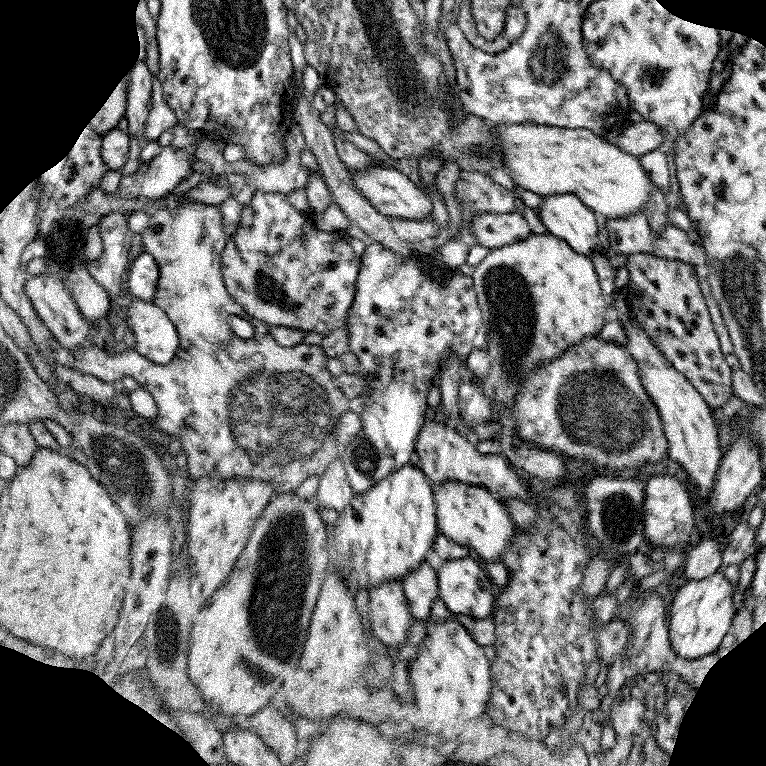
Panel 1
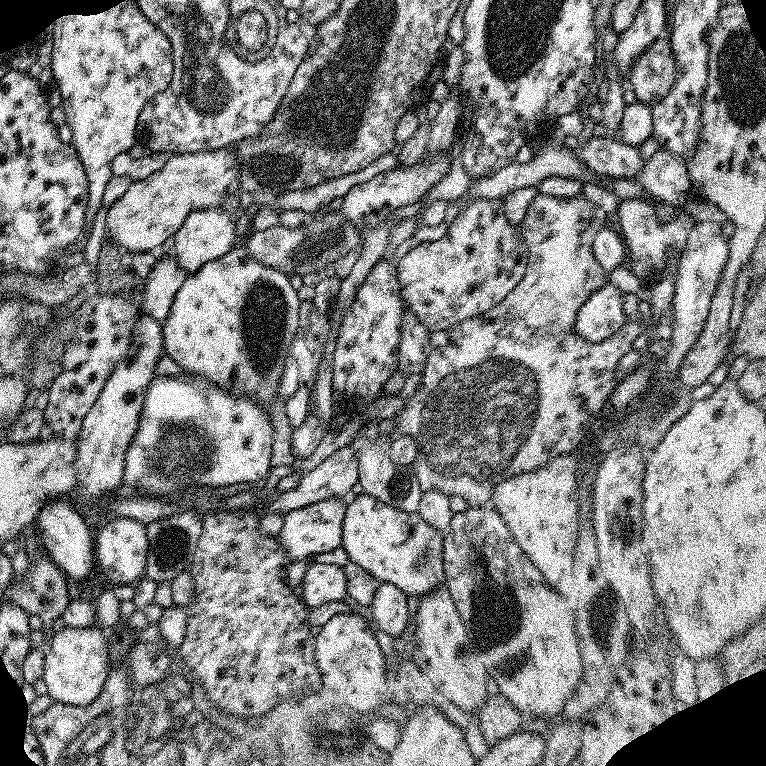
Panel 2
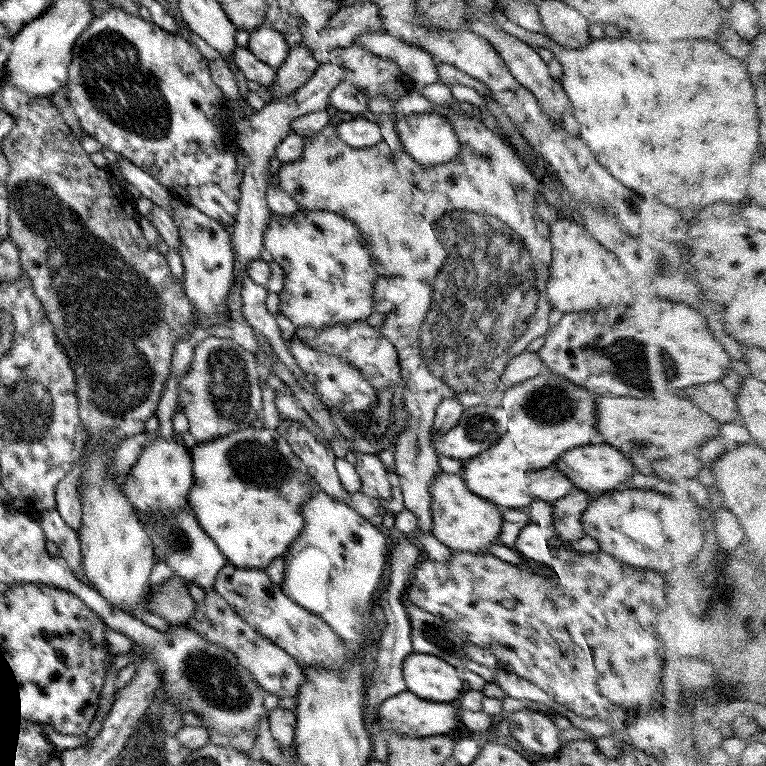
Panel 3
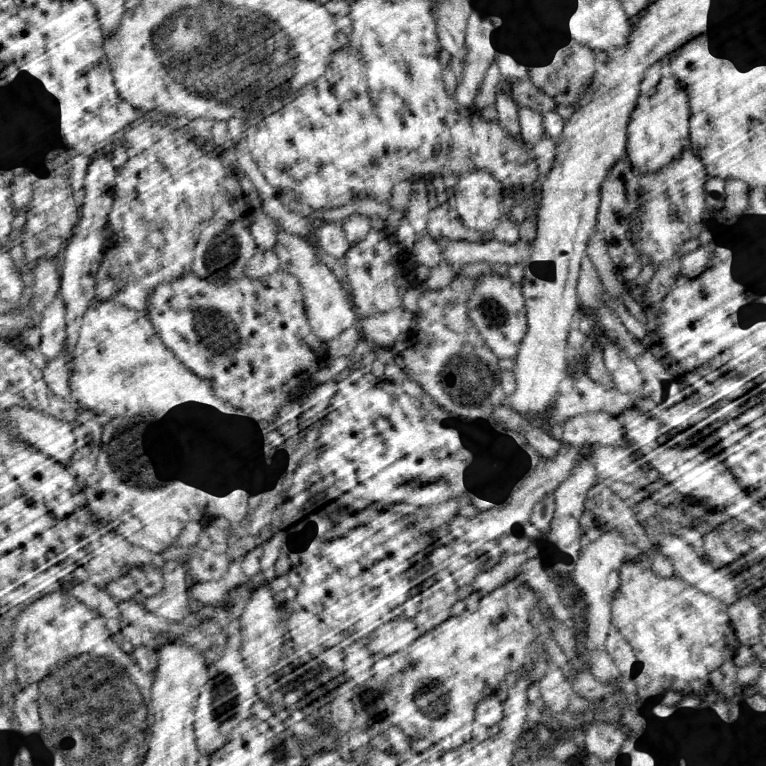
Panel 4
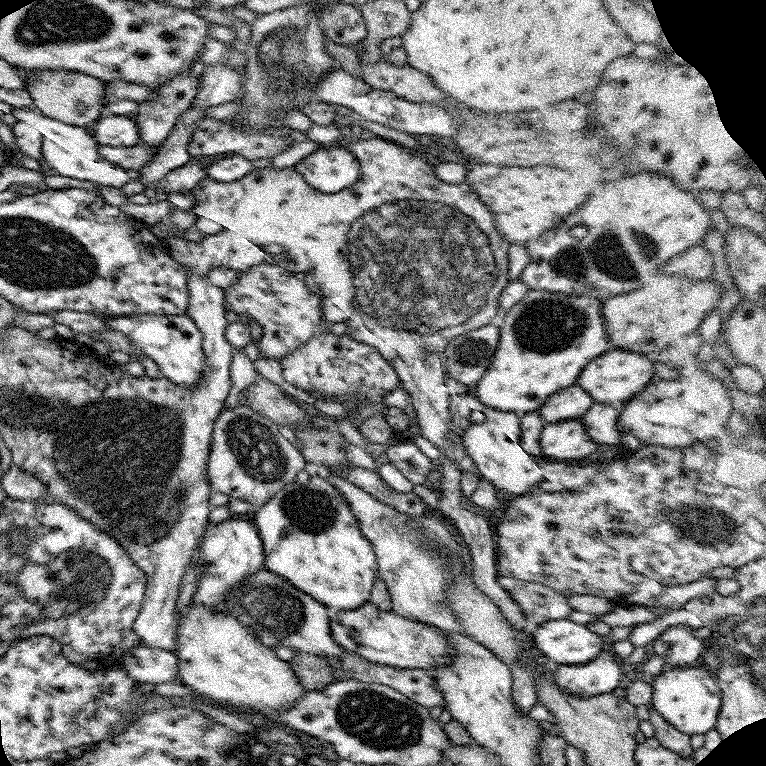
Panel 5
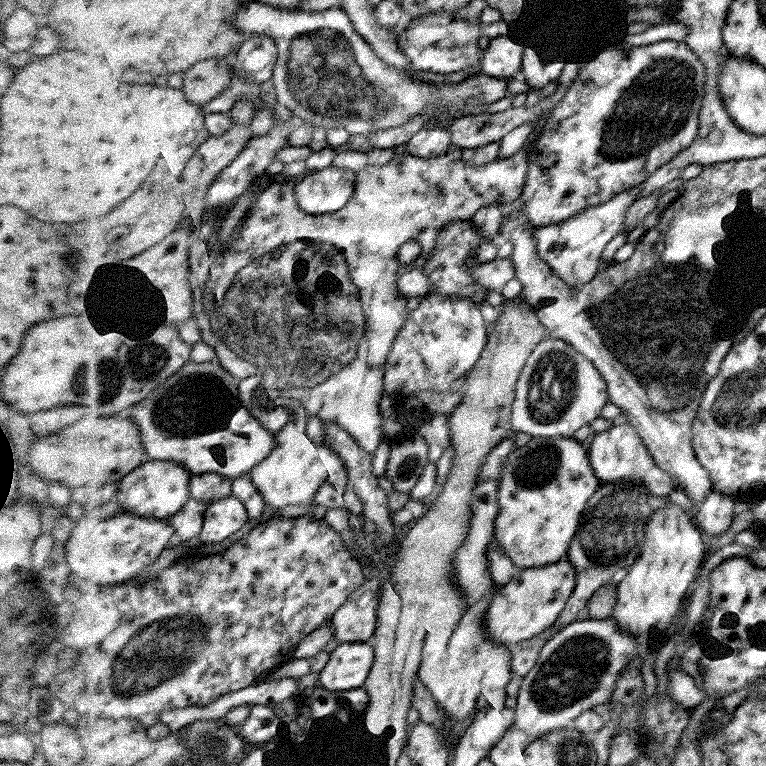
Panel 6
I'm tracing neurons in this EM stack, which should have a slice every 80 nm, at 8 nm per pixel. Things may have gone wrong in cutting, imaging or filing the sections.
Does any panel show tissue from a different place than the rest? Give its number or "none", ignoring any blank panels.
4

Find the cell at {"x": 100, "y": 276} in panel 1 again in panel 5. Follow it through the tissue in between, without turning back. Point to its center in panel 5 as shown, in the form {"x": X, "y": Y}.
{"x": 215, "y": 137}

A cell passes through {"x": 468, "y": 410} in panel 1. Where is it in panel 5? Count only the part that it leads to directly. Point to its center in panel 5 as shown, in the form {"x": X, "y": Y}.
{"x": 411, "y": 461}

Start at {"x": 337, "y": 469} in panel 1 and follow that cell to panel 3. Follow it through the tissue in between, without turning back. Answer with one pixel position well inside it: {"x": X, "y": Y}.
{"x": 525, "y": 366}

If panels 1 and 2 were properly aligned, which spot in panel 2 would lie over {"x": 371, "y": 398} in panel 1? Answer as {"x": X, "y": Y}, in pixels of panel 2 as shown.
{"x": 391, "y": 422}

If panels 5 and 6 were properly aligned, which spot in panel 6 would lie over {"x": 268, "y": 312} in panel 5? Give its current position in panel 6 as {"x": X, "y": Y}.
{"x": 467, "y": 261}

